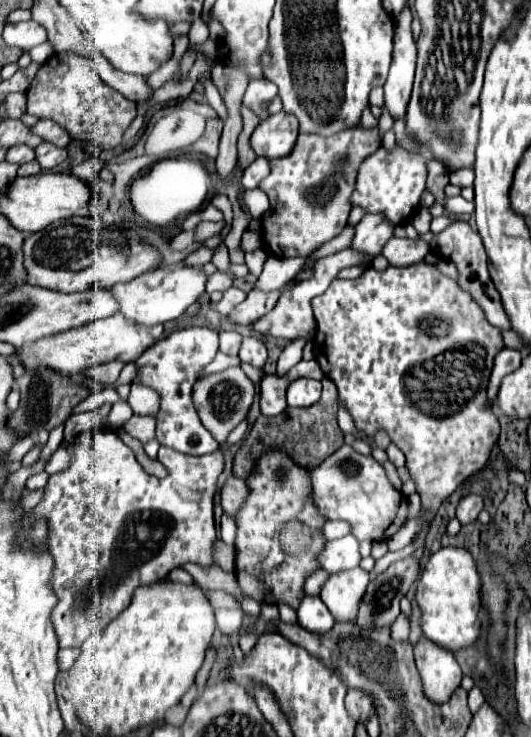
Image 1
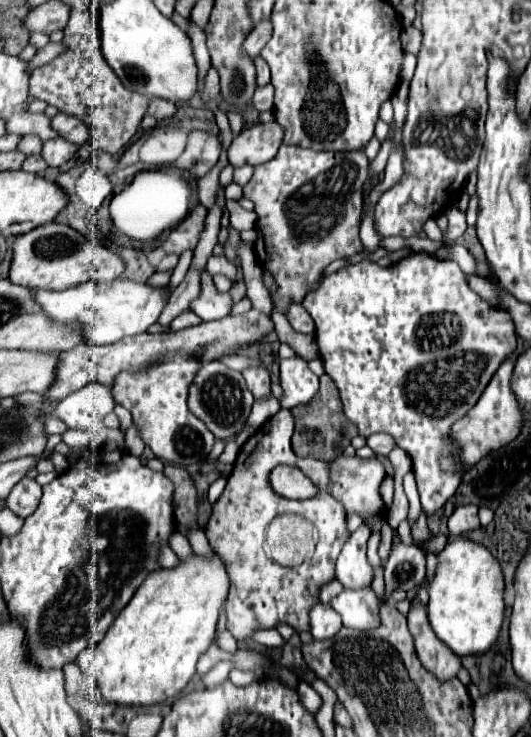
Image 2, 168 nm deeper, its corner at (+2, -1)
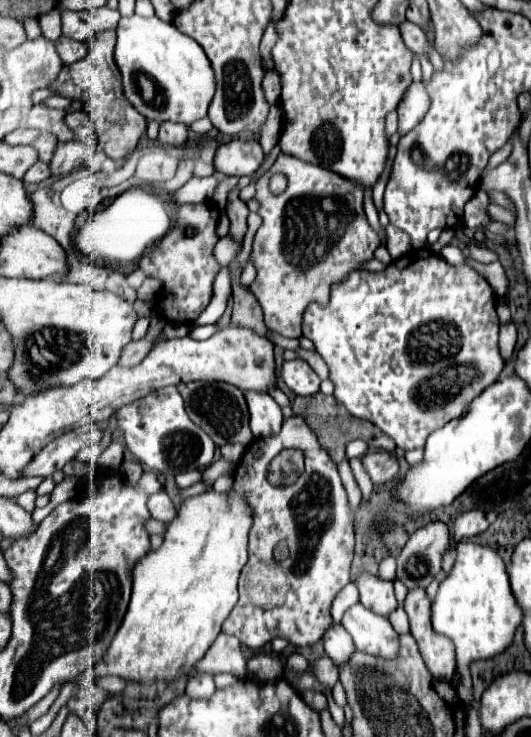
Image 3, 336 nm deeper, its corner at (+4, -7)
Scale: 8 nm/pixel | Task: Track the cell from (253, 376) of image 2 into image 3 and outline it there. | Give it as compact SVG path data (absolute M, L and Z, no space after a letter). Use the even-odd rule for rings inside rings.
M244 393L250 409L250 427L254 437L276 435L282 427L282 411L270 395L262 393Z

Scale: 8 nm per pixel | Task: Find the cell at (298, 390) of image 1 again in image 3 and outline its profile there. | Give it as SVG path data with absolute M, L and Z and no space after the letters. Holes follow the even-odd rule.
M302 359L286 361L282 365L282 379L296 395L314 395L320 389L320 377Z

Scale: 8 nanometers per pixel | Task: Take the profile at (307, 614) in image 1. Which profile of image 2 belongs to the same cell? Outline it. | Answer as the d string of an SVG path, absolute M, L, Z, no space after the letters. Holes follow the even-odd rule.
M316 603L310 607L310 633L316 641L334 637L340 627L342 627L340 617L330 605Z

